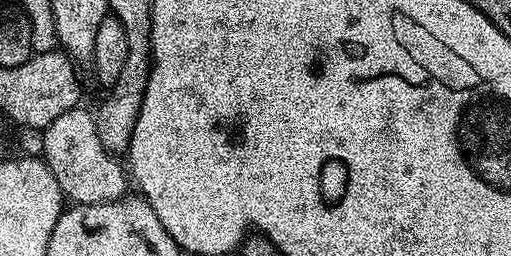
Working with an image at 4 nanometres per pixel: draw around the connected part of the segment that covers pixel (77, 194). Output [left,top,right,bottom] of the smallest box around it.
[41,106,128,204]

